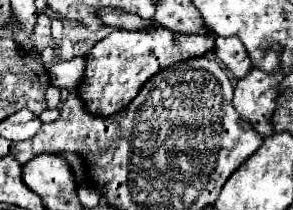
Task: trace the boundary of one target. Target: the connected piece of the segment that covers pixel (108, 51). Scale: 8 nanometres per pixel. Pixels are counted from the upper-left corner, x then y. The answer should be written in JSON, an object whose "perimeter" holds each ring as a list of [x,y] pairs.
{"perimeter":[[[161,25],[147,31],[125,31],[115,29],[105,39],[93,45],[85,57],[85,73],[79,83],[77,95],[81,97],[85,111],[91,115],[115,115],[125,109],[141,91],[145,81],[149,81],[161,69],[167,69],[179,61],[205,55],[213,49],[215,37],[207,35],[177,35]]]}

